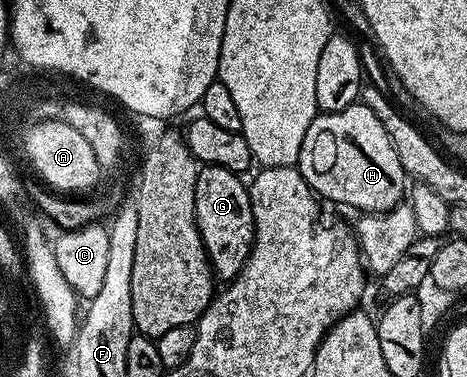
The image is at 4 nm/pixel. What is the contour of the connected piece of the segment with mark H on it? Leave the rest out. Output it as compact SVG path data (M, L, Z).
M360 101L342 111L318 113L307 129L307 137L303 137L303 149L299 149L295 166L322 200L330 199L333 203L354 207L357 213L390 211L407 195L407 176L403 165L399 165L399 153L395 153L383 121L379 121L377 114Z

